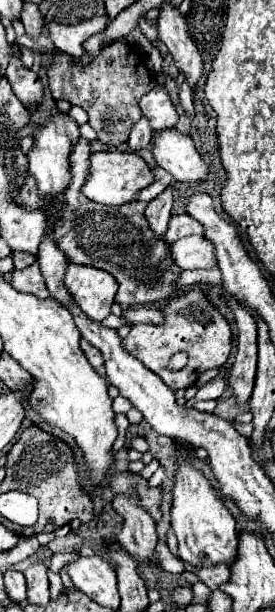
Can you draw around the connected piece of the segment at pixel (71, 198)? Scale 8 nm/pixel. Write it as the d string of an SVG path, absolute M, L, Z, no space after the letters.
M78 139L72 149L70 163L72 181L70 189L66 191L66 209L62 209L62 221L58 221L58 245L66 249L70 261L80 265L92 265L112 273L118 281L116 303L124 309L164 303L172 297L178 297L182 289L176 285L176 279L182 275L182 269L172 259L166 239L154 237L144 215L146 203L130 201L110 207L82 197L80 187L90 163L90 143L86 139Z

